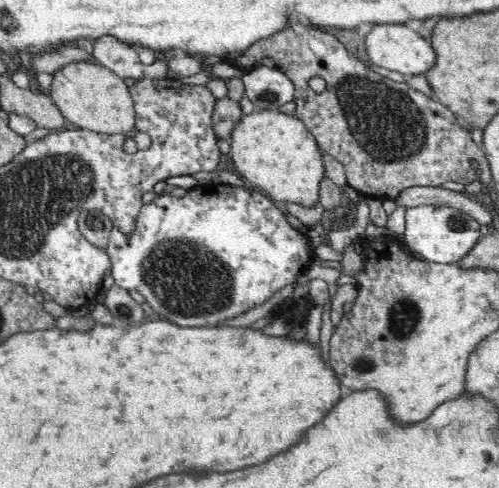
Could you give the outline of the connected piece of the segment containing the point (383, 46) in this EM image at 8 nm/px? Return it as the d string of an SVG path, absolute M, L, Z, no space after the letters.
M381 23L367 35L367 51L369 51L373 65L385 67L389 71L397 71L405 77L409 77L409 75L425 77L425 73L429 73L429 69L433 69L437 65L437 53L429 45L429 41L423 39L423 35L417 35L417 33L409 31L407 27L399 27L399 25L391 25L391 23Z

